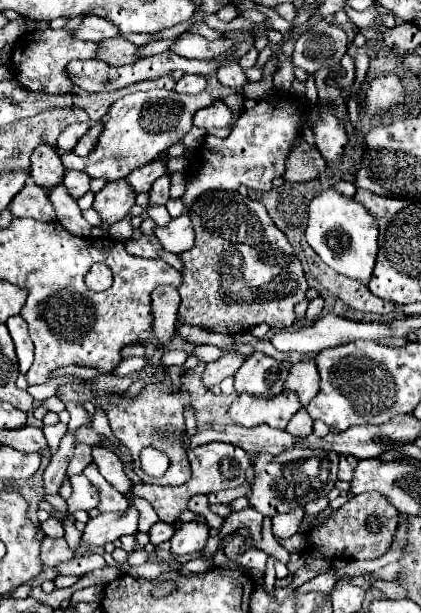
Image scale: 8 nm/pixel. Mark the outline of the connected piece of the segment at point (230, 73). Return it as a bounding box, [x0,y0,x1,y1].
[217,62,247,90]

